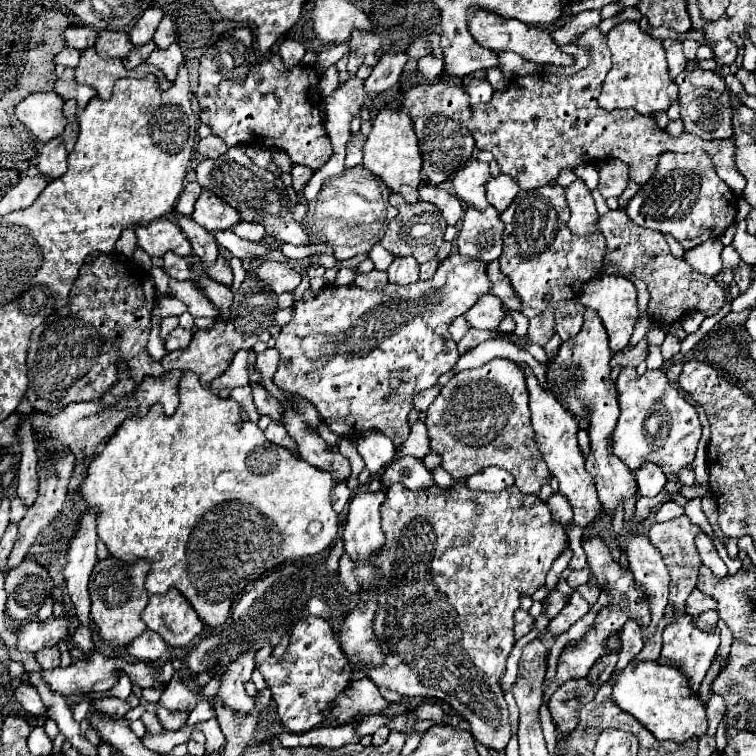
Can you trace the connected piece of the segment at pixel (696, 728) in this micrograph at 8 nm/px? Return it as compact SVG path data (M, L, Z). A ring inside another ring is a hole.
M639 662L635 668L627 666L617 676L613 686L613 700L621 710L633 714L651 734L657 736L657 740L687 742L707 734L705 702L691 692L689 680L683 678L679 668L657 662Z

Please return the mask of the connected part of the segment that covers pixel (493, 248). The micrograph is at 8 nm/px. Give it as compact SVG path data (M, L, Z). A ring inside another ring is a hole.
M469 206L457 238L459 254L481 262L497 260L503 246L503 228L499 212L493 206L487 206L483 212Z

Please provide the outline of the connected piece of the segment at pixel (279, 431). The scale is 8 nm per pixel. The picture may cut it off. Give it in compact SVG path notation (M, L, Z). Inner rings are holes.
M271 422L271 424L267 426L267 430L265 430L265 436L267 436L267 440L273 442L273 444L279 444L279 446L285 446L285 448L295 450L295 442L289 438L289 434L287 434L287 430L283 428L281 422Z

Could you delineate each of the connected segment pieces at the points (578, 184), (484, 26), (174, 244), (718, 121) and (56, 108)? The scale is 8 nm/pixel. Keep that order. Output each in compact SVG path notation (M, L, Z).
M577 178L573 184L569 184L565 188L565 194L567 194L569 210L571 210L571 218L567 224L569 230L573 234L579 234L579 236L585 236L585 234L599 230L599 226L597 226L599 214L595 210L591 192L585 186L585 182L581 178Z
M471 10L469 12L469 32L473 34L473 38L487 50L493 52L515 52L521 58L535 62L535 64L555 64L555 66L571 66L575 64L573 56L563 54L561 48L555 44L553 36L547 30L539 30L535 26L523 24L519 20L507 20L501 16L495 16L491 12L483 12L483 10Z
M155 220L147 226L137 226L135 234L137 246L149 256L163 256L167 250L173 250L177 256L189 256L193 252L179 226L169 220Z
M687 70L681 72L675 78L675 84L679 86L679 104L681 104L681 120L685 126L685 132L699 136L701 140L721 140L733 136L733 104L731 104L731 92L727 84L723 82L723 76L715 70Z
M55 92L29 94L15 108L15 118L33 134L35 142L49 142L61 136L67 120L61 114L63 100Z

